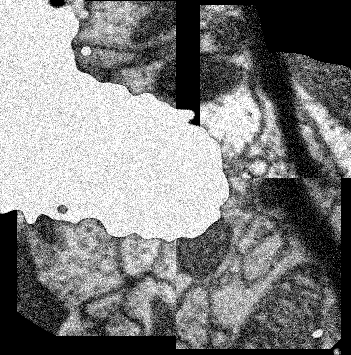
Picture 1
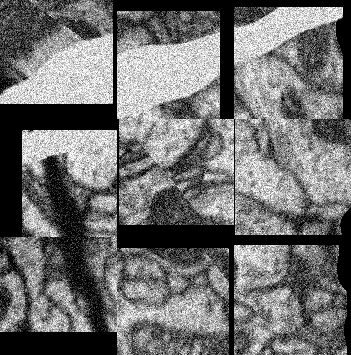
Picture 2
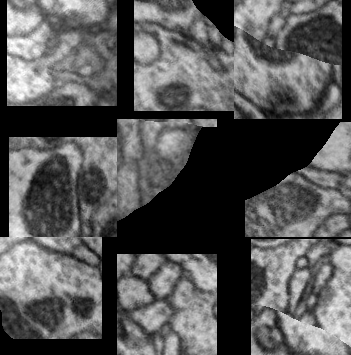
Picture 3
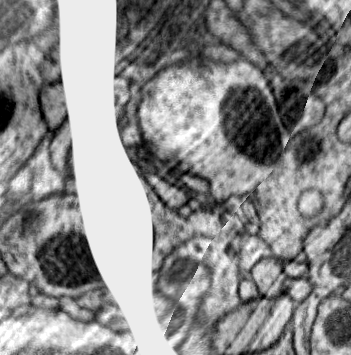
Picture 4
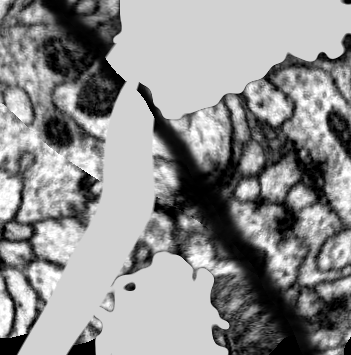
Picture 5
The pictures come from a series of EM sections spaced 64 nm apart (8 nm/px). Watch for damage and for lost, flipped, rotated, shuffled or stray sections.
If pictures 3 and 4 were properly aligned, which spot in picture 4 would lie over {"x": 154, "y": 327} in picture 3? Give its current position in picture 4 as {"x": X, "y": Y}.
{"x": 254, "y": 237}

